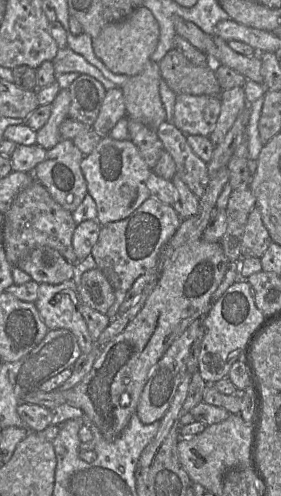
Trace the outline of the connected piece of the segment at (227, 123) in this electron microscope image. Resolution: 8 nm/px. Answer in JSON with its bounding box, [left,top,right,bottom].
[208,86,247,145]

